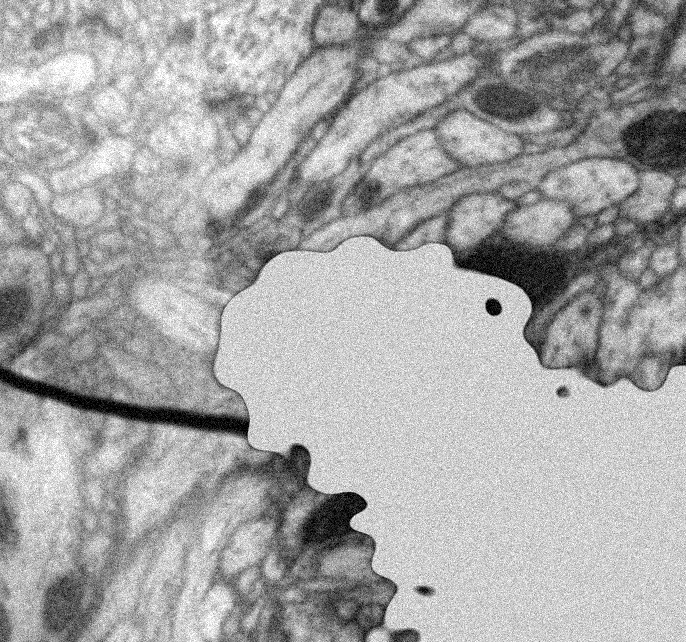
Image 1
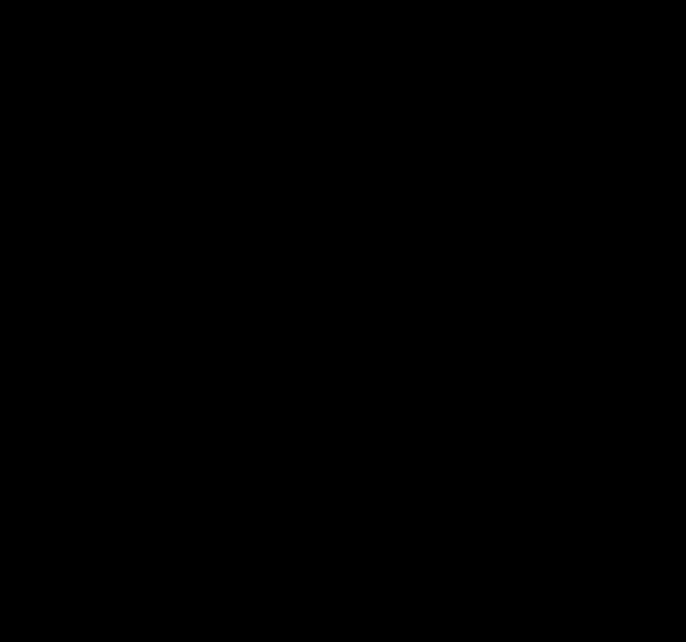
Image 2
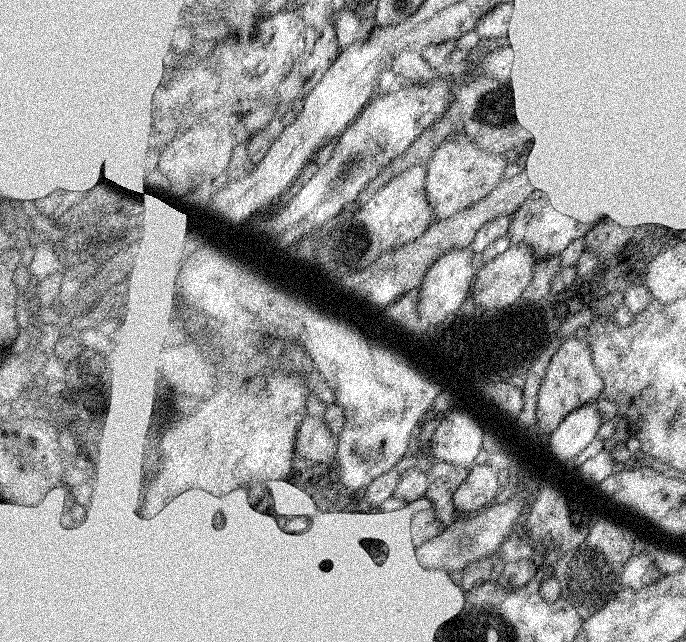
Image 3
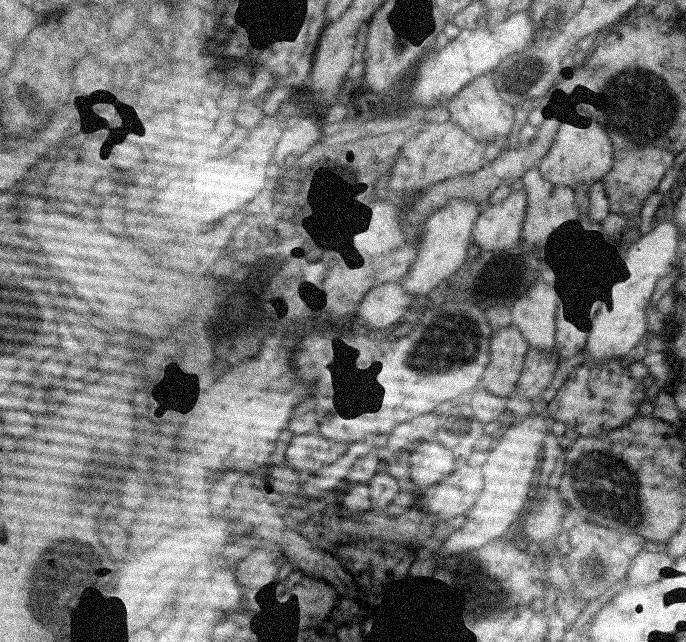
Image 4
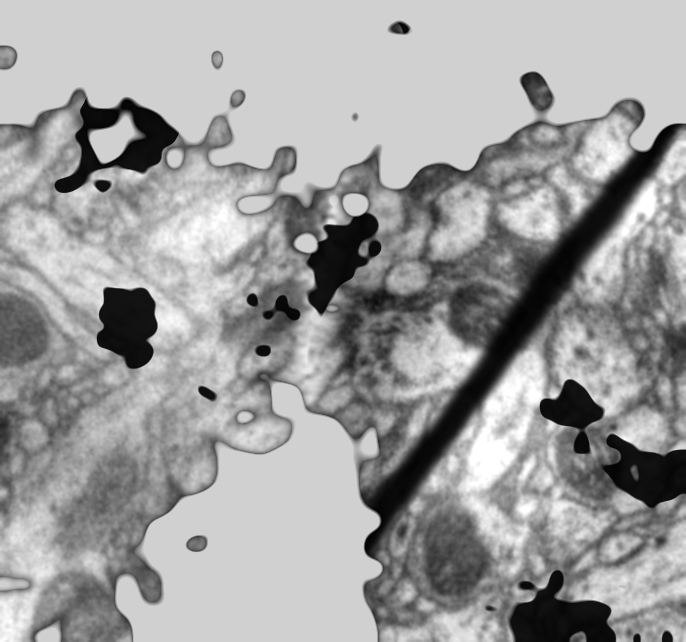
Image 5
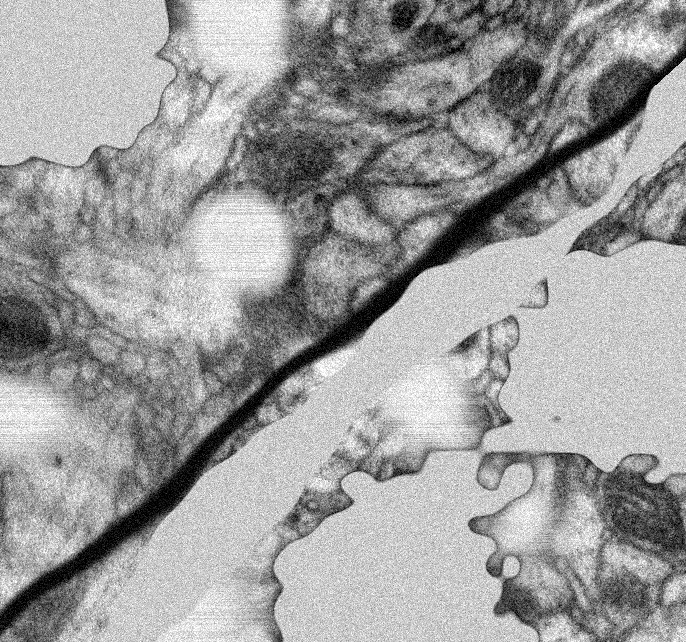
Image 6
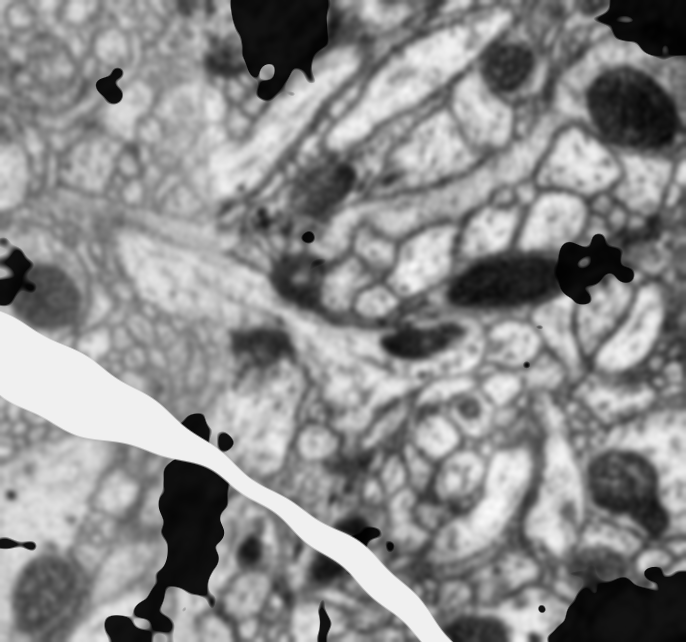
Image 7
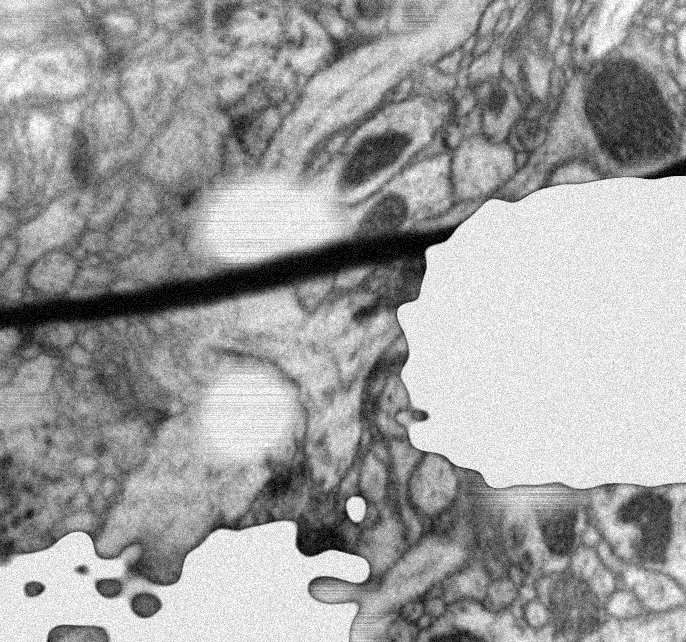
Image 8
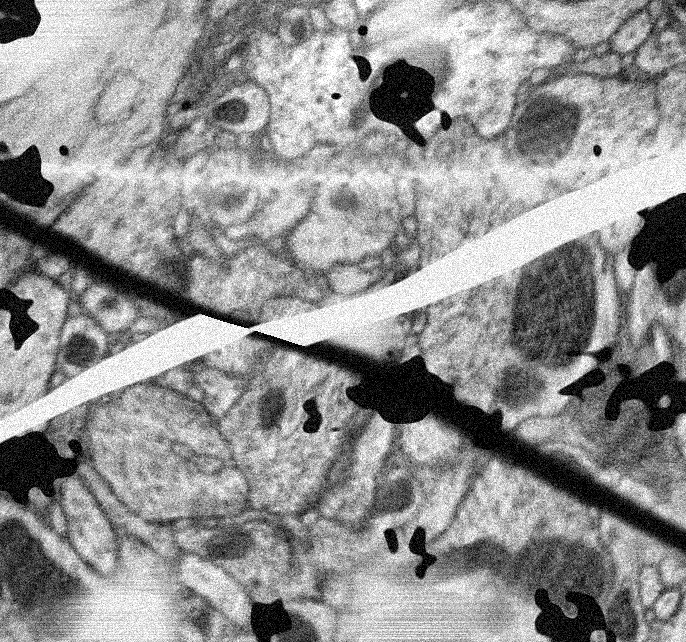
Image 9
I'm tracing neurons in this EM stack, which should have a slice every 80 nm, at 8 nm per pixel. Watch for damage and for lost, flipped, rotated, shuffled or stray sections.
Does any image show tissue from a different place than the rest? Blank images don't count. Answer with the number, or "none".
9

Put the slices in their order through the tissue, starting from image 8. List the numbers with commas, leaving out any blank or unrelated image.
8, 3, 1, 7, 6, 4, 5

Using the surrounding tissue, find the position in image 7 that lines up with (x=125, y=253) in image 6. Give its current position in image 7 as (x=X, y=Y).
(x=155, y=223)

